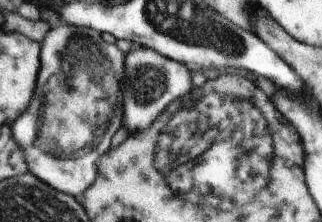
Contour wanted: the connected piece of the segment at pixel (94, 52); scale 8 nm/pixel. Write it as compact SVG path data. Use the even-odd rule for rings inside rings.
M64 22L55 25L42 44L43 71L40 74L39 90L36 91L36 100L32 100L32 108L28 108L28 112L24 112L20 120L16 120L16 140L20 142L24 152L28 152L32 173L54 188L75 196L86 206L87 192L99 179L98 166L104 158L104 152L108 152L110 148L110 138L122 126L120 84L124 78L124 54L116 44L105 42L100 31Z

